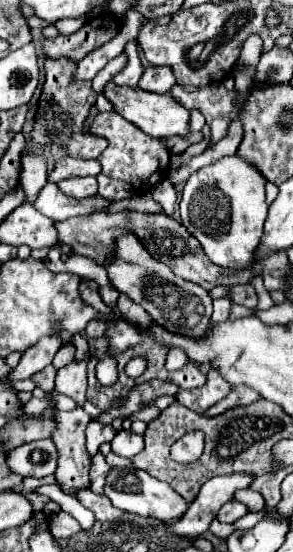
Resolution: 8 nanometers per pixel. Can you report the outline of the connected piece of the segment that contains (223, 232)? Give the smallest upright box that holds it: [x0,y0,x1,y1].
[179,154,267,268]

